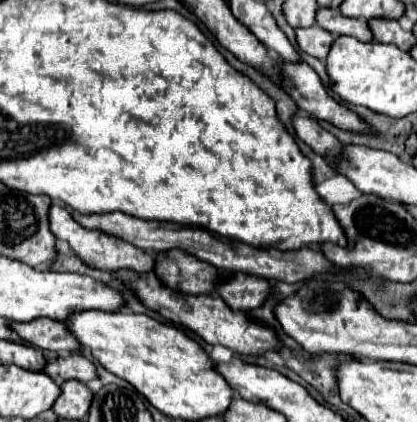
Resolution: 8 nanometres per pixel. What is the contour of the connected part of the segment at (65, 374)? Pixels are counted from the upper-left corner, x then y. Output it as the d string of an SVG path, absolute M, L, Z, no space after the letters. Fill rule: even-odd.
M70 354L70 356L62 356L56 362L46 364L44 372L48 372L48 376L56 382L56 384L64 384L66 380L80 380L80 382L90 382L98 378L96 366L92 360L84 358L82 354Z

